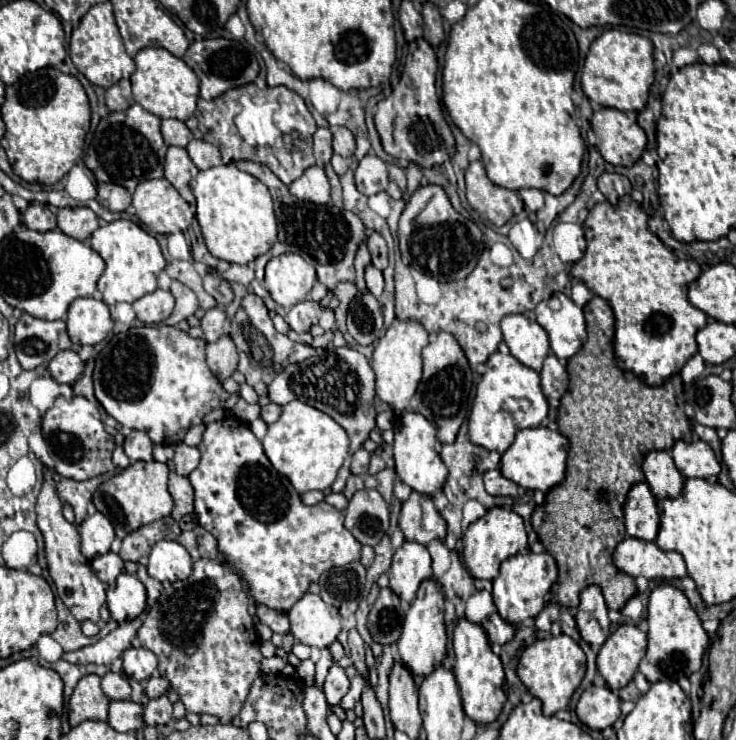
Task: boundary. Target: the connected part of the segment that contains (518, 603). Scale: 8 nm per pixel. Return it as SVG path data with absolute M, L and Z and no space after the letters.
M526 553L526 555L512 555L510 559L506 559L500 565L500 575L492 581L494 589L492 589L492 597L494 597L494 605L500 613L500 617L512 625L522 623L526 617L536 617L544 603L546 603L546 593L550 591L552 583L558 577L558 567L556 561L550 553Z

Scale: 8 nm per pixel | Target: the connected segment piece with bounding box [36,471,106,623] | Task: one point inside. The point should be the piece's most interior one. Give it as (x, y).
(83, 593)

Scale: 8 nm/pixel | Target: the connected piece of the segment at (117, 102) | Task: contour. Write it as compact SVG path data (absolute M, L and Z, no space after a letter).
M112 85L106 91L106 105L110 111L126 111L126 107L130 107L130 101L122 95L120 85Z

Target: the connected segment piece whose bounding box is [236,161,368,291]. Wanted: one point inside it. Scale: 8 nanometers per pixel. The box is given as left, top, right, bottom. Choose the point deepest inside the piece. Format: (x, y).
(329, 238)

